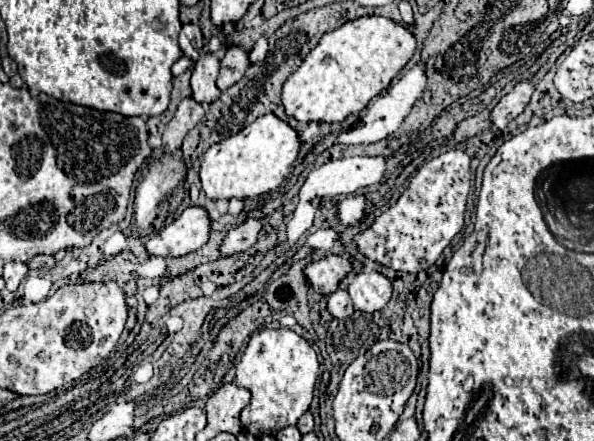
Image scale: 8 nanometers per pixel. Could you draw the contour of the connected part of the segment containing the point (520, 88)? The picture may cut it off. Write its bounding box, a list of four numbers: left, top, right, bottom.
[490,80,534,130]

